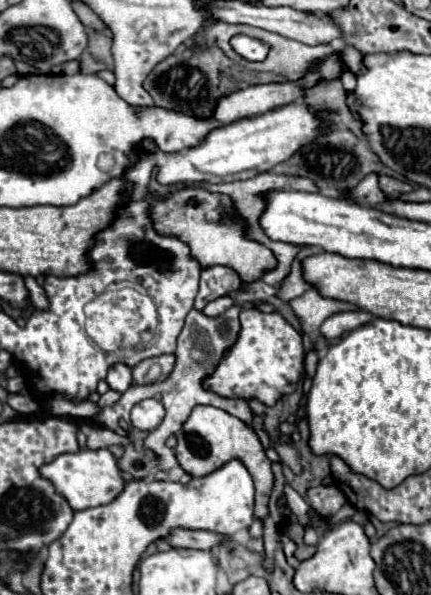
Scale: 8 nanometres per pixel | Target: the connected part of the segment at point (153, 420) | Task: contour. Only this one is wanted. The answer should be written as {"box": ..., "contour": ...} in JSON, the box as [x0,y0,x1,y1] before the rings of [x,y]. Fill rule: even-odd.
{"box":[131,398,165,432],"contour":[[[155,398],[141,400],[131,410],[131,422],[133,422],[133,426],[139,428],[139,430],[143,430],[143,432],[155,430],[163,422],[163,418],[165,418],[165,408]]]}

